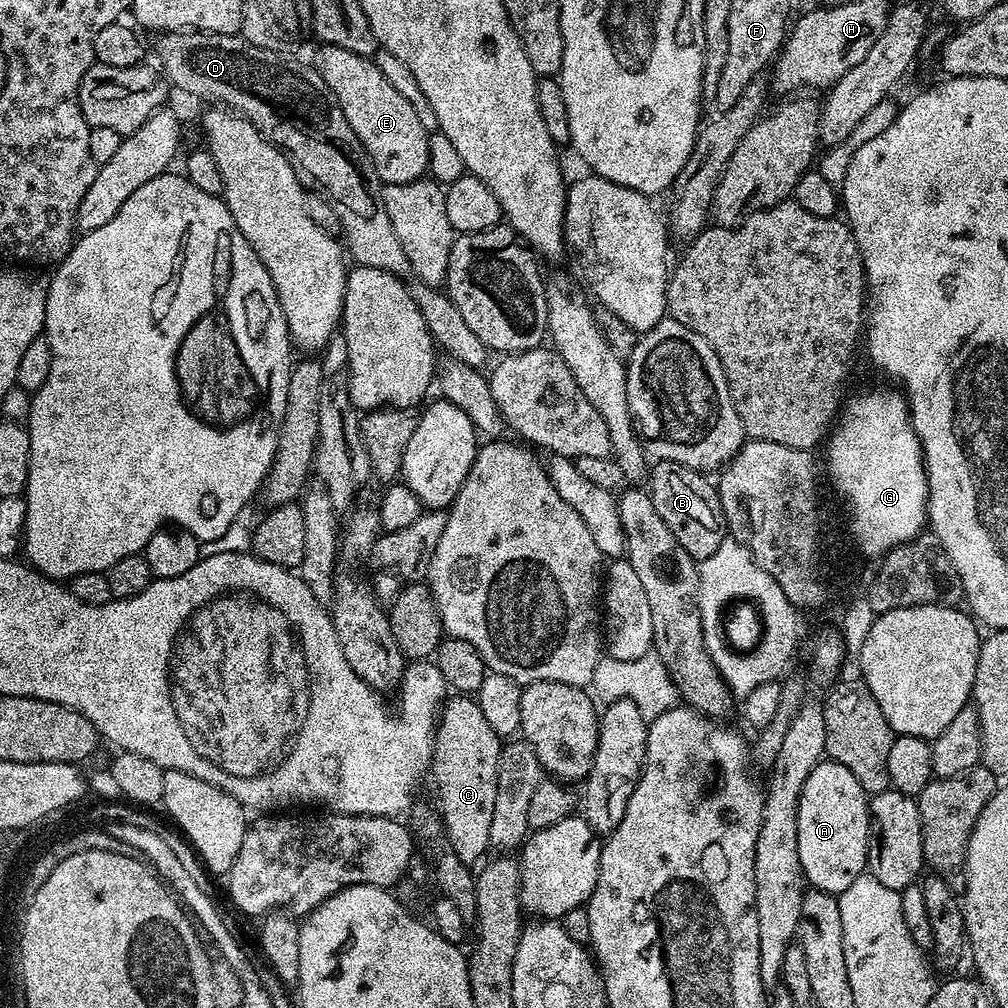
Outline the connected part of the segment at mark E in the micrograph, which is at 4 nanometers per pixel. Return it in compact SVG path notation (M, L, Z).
M321 43L316 52L314 67L331 90L336 105L342 110L346 122L350 122L350 130L354 130L356 137L362 142L370 162L374 162L374 170L378 174L381 185L386 184L409 184L421 179L428 171L428 158L430 148L428 146L429 132L422 126L418 114L414 114L414 106L382 78L382 70L378 70L375 59L350 54L350 50L342 50L342 46Z

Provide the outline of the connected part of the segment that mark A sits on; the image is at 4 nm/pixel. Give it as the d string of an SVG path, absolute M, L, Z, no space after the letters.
M824 758L810 770L798 802L798 862L802 862L805 881L817 892L839 894L846 891L859 876L865 875L870 849L870 797L858 786L854 774L838 762Z

